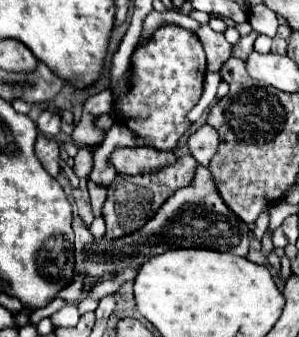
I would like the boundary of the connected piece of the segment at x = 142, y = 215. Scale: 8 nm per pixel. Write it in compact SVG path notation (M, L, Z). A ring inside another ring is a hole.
M191 155L179 157L175 165L155 171L155 173L143 173L139 177L131 177L131 175L117 175L115 181L107 187L107 199L103 205L103 219L107 223L107 239L119 239L129 235L131 231L137 231L139 227L143 227L153 215L155 211L179 189L179 187L187 187L193 177L195 177L195 159Z

